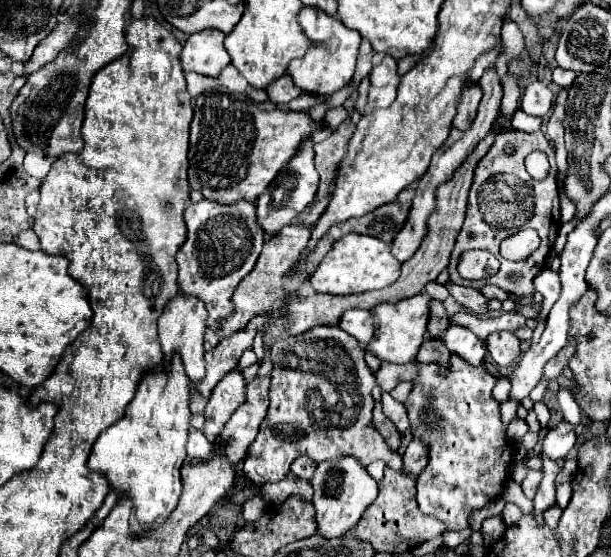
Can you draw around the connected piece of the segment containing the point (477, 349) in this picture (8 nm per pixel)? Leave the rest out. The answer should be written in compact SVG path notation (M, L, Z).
M447 328L447 332L445 332L445 344L447 344L449 352L459 354L471 366L479 366L483 362L485 354L487 354L485 342L481 338L477 338L467 328Z

